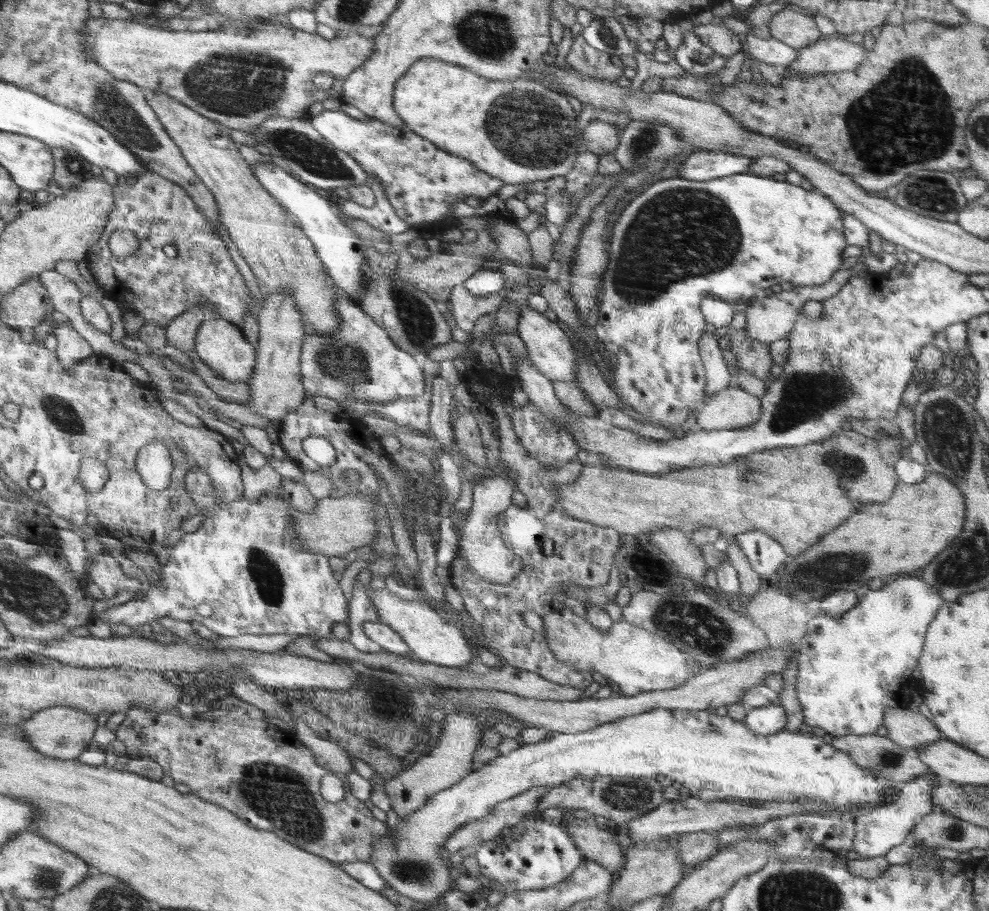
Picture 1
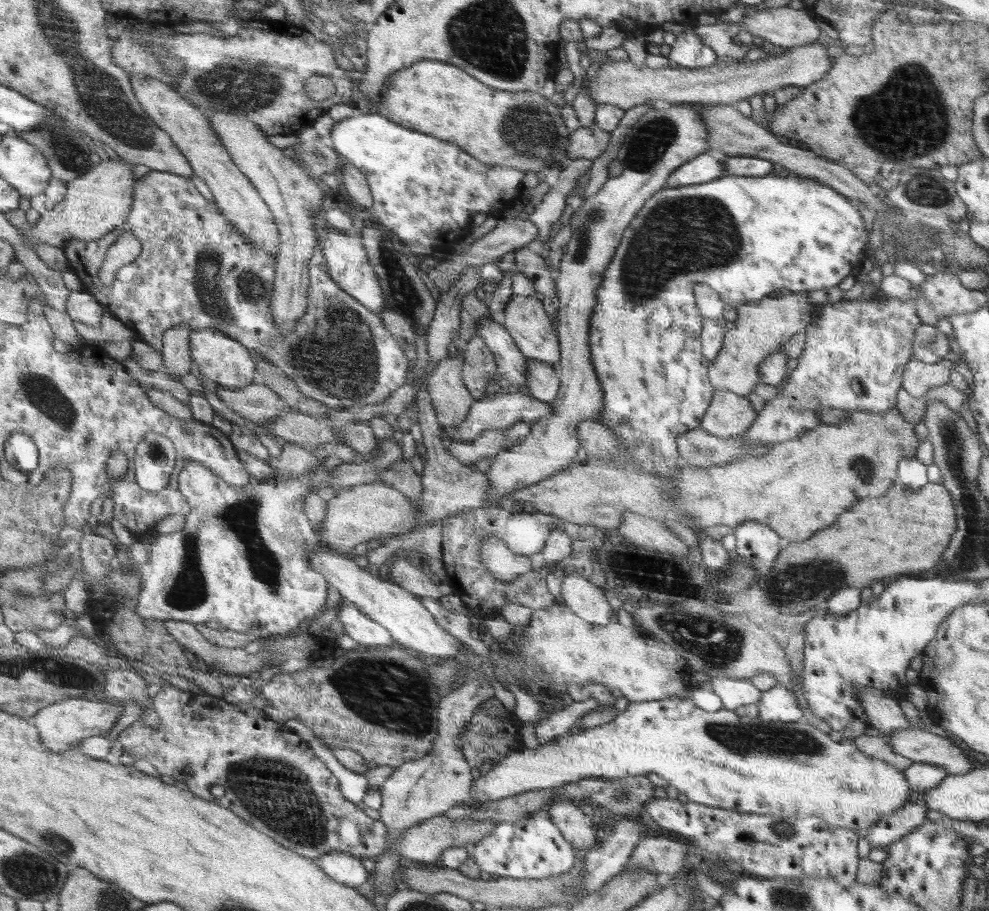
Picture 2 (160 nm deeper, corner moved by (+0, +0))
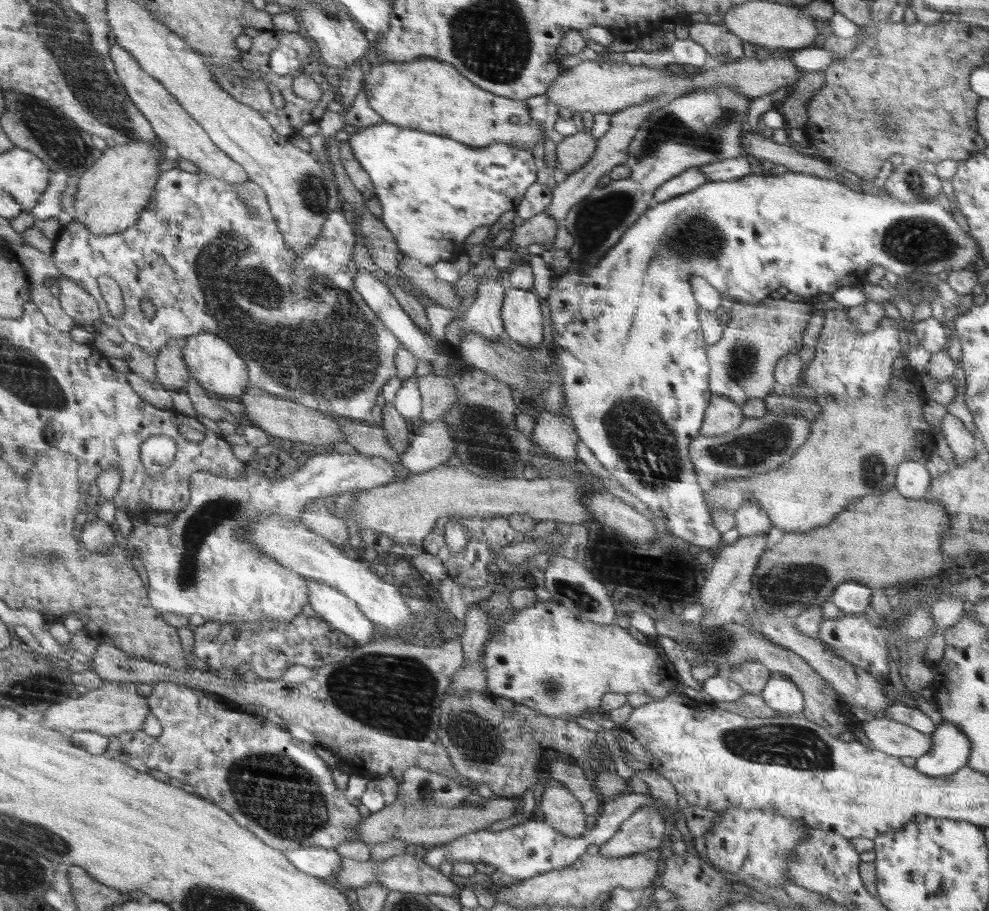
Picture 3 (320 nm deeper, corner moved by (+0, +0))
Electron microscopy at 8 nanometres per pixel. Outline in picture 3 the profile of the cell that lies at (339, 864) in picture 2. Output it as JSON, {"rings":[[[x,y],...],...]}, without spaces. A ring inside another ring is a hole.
{"rings":[[[299,846],[294,850],[285,850],[288,859],[302,872],[310,876],[329,878],[341,869],[343,859],[334,848],[321,846]]]}

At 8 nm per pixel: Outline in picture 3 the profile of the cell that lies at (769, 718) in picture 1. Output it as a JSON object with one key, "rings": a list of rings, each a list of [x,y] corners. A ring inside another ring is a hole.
{"rings":[[[772,672],[760,695],[779,714],[800,715],[803,712],[803,694],[786,675]]]}

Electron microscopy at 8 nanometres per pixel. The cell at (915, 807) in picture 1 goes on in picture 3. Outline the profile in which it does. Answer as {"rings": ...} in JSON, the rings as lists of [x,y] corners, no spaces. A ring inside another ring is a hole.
{"rings":[[[942,721],[931,734],[932,748],[915,761],[914,768],[926,776],[946,776],[966,766],[971,753],[969,740],[954,724]]]}

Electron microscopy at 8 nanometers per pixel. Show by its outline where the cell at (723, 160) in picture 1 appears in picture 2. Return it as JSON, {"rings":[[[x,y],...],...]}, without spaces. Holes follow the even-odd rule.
{"rings":[[[701,154],[685,162],[680,168],[677,168],[669,176],[665,188],[676,188],[677,186],[686,186],[687,184],[700,184],[724,176],[724,163],[710,154]]]}

